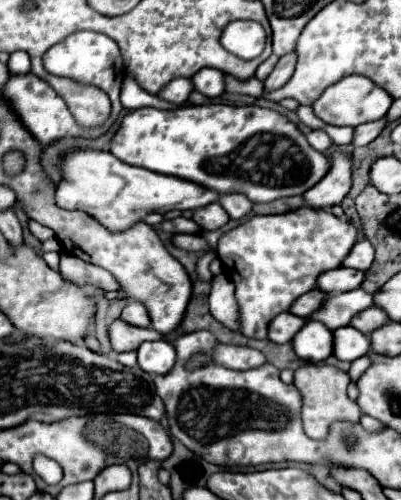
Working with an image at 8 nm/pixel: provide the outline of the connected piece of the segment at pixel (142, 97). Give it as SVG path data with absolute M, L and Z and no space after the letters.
M125 76L123 88L121 88L121 104L125 108L141 108L141 106L157 106L157 108L175 108L173 104L167 104L159 100L157 96L145 92L143 88L137 88L137 82L131 76Z

